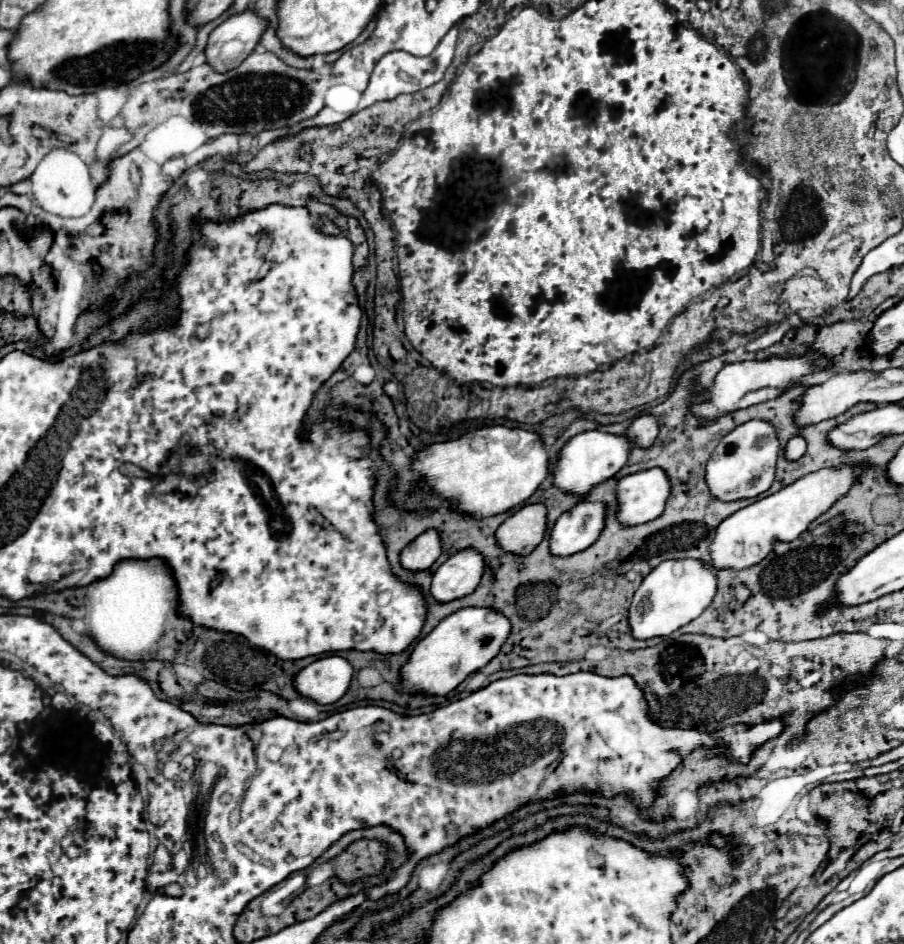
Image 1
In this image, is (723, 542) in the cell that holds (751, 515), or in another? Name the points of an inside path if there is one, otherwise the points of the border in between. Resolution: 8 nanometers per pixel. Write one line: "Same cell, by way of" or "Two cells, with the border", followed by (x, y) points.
Same cell, by way of (739, 527)

